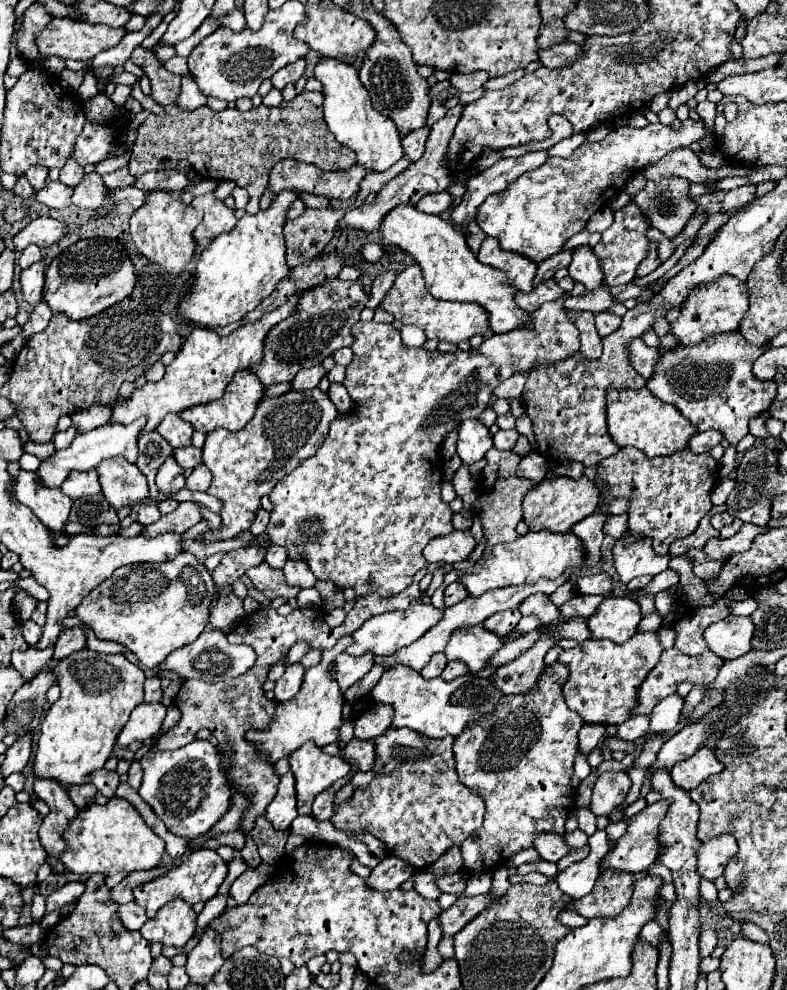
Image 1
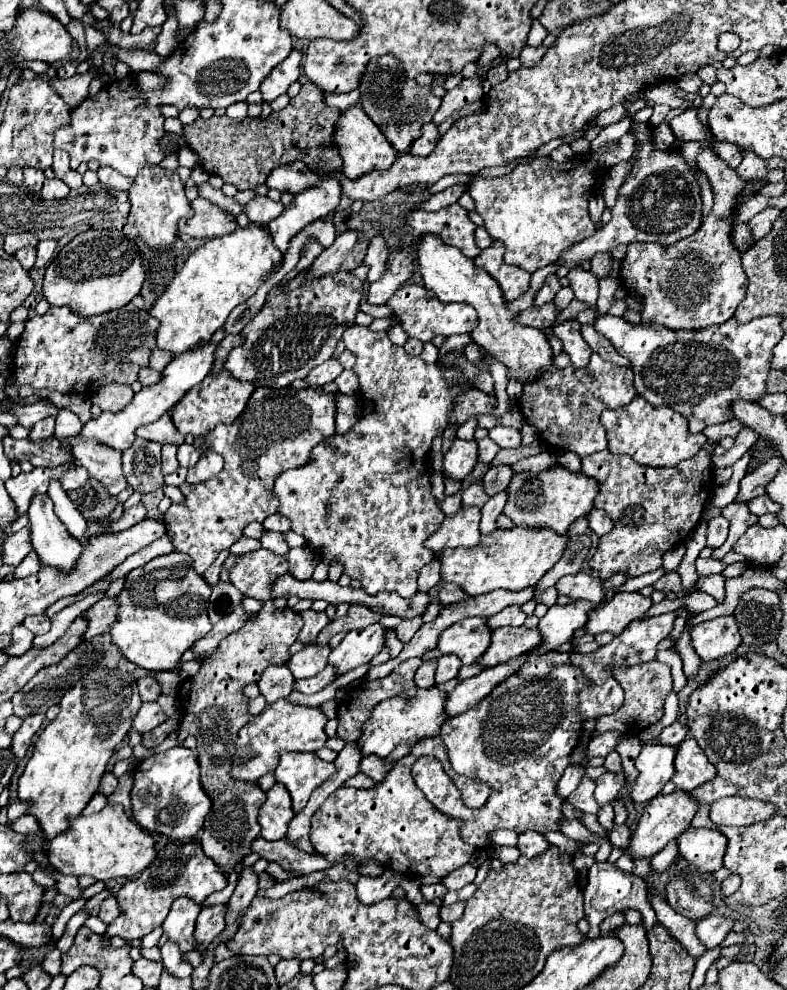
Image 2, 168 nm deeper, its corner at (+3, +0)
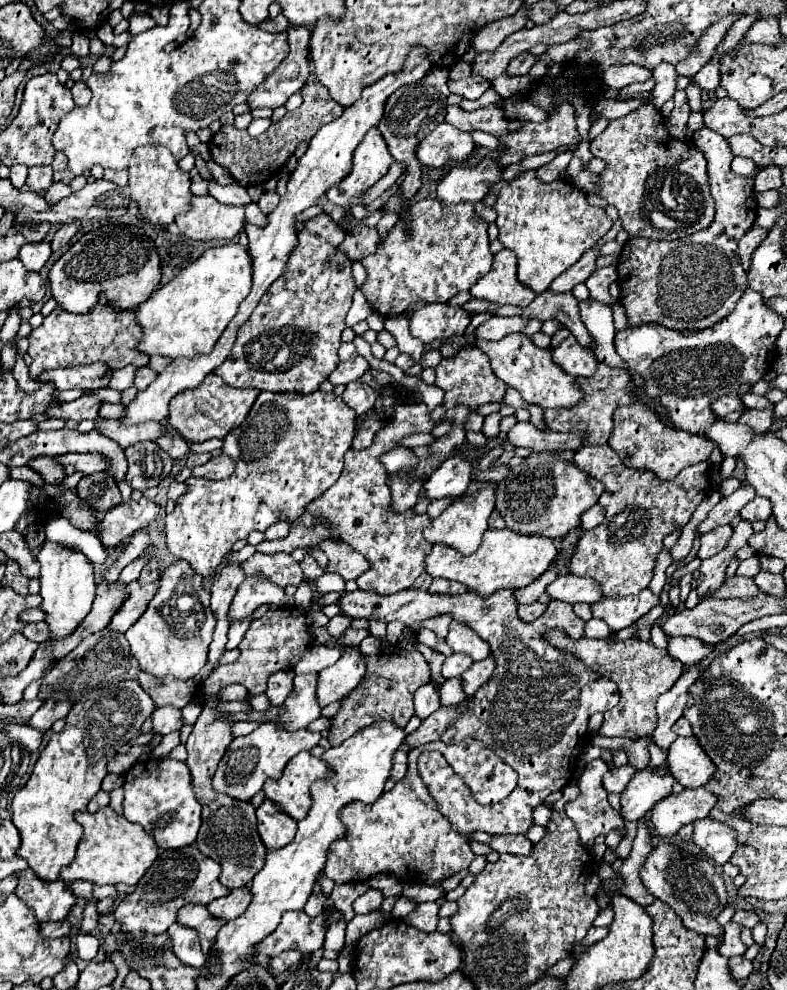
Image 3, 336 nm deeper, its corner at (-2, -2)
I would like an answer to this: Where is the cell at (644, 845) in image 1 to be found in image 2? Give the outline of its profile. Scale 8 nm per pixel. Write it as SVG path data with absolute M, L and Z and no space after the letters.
M673 791L669 795L657 795L655 799L651 799L645 805L645 811L643 811L641 819L637 821L637 829L633 831L631 843L629 843L625 853L629 857L645 857L645 859L653 857L671 839L677 839L685 829L689 829L689 823L691 823L695 813L697 813L697 801L685 791Z

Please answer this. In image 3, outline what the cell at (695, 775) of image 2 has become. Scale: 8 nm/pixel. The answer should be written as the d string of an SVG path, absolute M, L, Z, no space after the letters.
M678 737L670 745L668 765L670 773L684 789L702 787L716 771L716 765L698 745L696 737Z

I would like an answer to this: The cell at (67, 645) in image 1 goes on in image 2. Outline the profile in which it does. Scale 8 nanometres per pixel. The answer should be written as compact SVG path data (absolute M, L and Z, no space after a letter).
M103 597L91 609L87 609L85 615L89 615L89 631L85 633L85 639L93 639L99 633L107 633L117 621L117 609L117 597Z

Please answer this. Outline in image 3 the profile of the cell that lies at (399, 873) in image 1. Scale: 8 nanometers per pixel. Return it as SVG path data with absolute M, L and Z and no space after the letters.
M368 889L364 895L360 895L356 901L354 901L354 911L356 913L372 913L372 911L378 911L380 905L384 901L384 895L380 889Z

